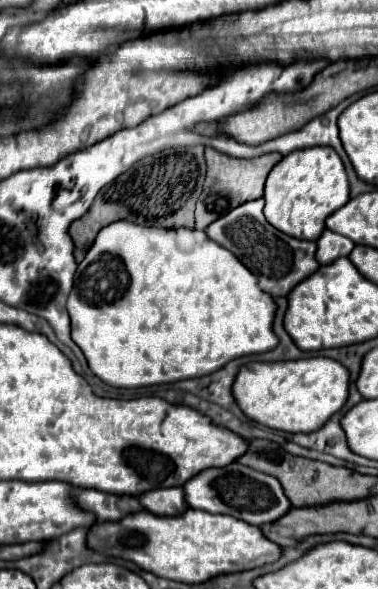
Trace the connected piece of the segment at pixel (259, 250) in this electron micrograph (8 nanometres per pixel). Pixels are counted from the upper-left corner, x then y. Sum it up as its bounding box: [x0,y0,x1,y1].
[205,199,319,297]

